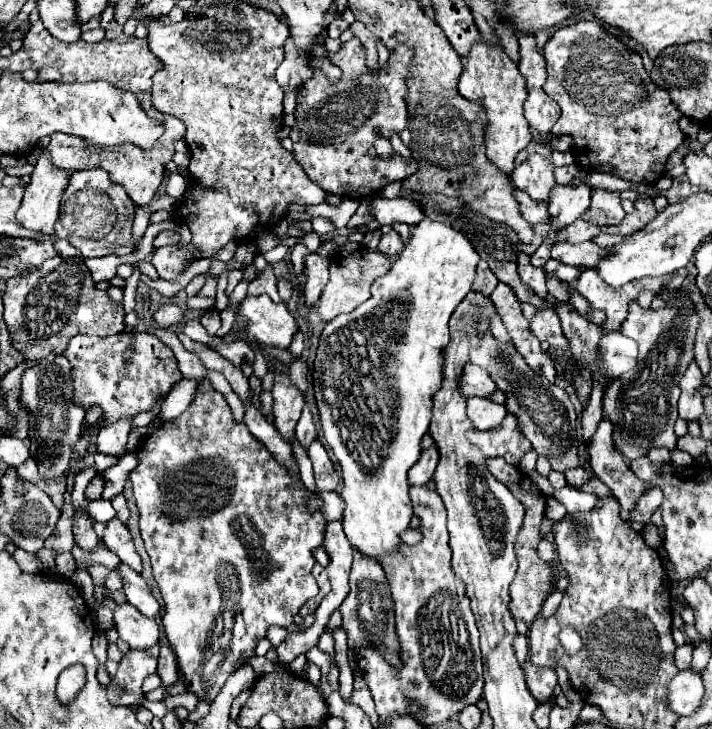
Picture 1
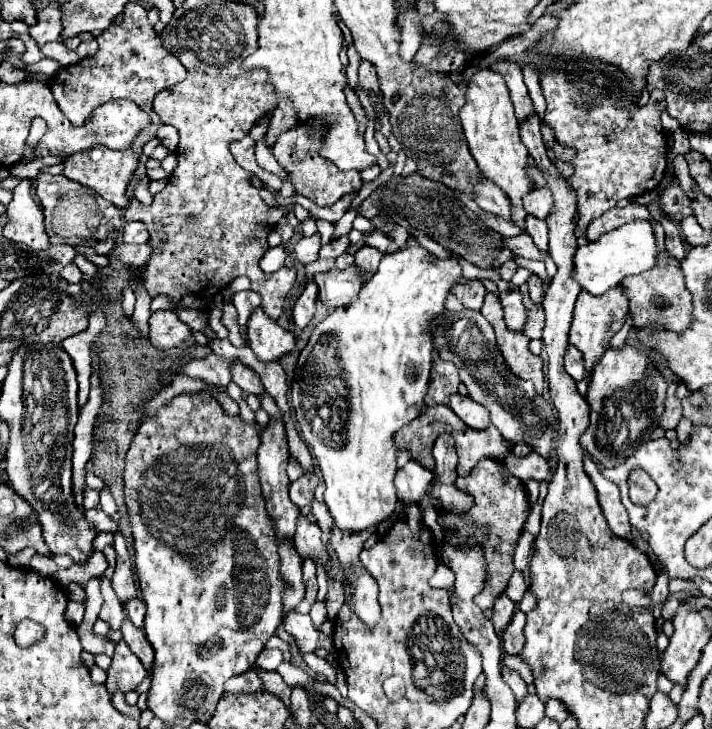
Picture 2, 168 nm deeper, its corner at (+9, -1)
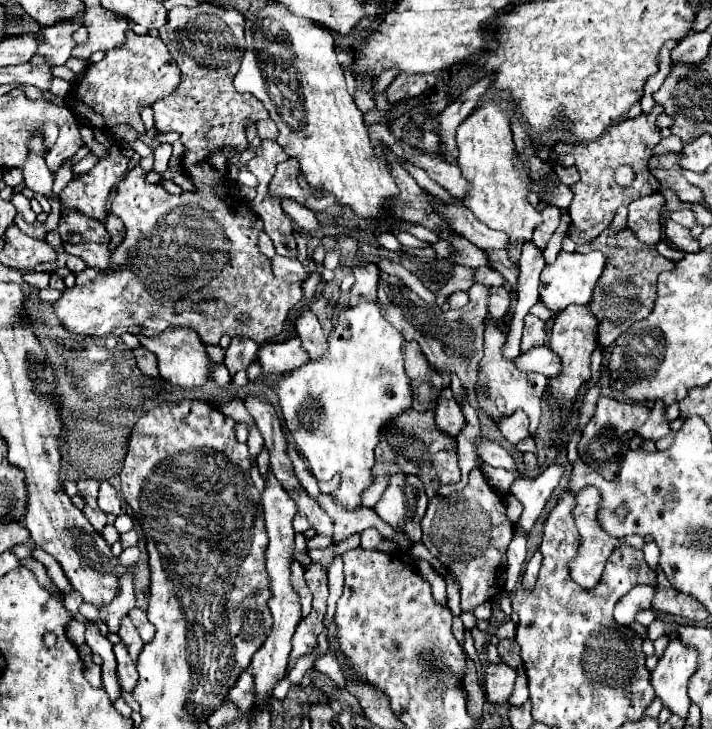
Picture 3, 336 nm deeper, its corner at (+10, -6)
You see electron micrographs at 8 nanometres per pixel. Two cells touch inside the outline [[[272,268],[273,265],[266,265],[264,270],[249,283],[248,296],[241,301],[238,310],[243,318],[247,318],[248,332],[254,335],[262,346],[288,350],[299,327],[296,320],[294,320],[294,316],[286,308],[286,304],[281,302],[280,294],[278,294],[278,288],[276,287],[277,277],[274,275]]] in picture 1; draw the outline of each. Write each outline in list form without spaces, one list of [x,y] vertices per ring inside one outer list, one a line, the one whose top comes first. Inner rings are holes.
[[[266,265],[264,270],[249,283],[247,295],[266,295],[271,297],[274,302],[281,302],[280,294],[278,294],[278,288],[276,287],[277,277],[274,275],[272,268],[273,265]]]
[[[248,295],[239,305],[239,314],[243,318],[247,318],[247,330],[251,335],[254,335],[258,342],[265,348],[275,348],[288,350],[295,333],[299,327],[294,316],[286,308],[286,304],[282,302],[274,302],[271,297],[266,295],[252,296]]]

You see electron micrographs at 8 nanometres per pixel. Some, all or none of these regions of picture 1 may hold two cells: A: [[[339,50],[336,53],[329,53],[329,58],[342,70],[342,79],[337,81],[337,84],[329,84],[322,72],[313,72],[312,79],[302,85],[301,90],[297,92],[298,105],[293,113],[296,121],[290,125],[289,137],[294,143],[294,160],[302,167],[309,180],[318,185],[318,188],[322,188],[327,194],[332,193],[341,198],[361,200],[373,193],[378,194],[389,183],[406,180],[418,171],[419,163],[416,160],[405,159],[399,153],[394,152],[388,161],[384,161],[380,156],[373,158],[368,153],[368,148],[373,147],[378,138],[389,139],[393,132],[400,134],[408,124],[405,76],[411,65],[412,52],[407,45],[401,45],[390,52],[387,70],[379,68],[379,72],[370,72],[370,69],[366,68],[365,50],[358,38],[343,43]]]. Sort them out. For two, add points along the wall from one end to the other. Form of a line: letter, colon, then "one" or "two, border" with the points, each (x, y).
A: one

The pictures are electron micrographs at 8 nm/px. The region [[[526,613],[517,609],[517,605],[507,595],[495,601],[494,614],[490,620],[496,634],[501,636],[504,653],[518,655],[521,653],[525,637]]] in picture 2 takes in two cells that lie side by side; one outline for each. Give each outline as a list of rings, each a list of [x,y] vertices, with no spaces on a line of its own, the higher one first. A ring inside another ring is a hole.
[[[503,595],[495,601],[494,614],[490,620],[494,624],[496,634],[500,636],[503,635],[503,632],[505,632],[505,628],[510,624],[516,609],[517,605],[515,605],[515,602],[510,600],[507,595]]]
[[[516,609],[514,616],[501,636],[504,653],[518,655],[521,653],[525,637],[523,630],[526,624],[526,613]]]

